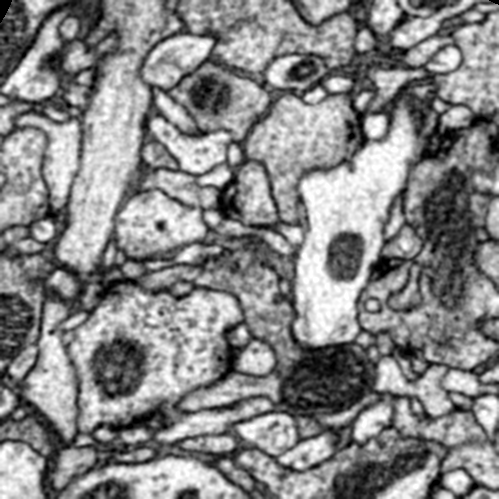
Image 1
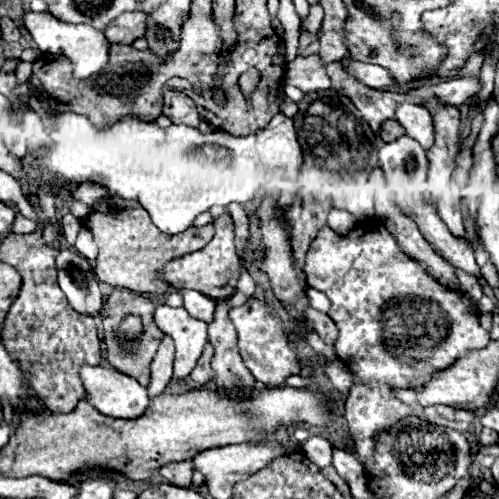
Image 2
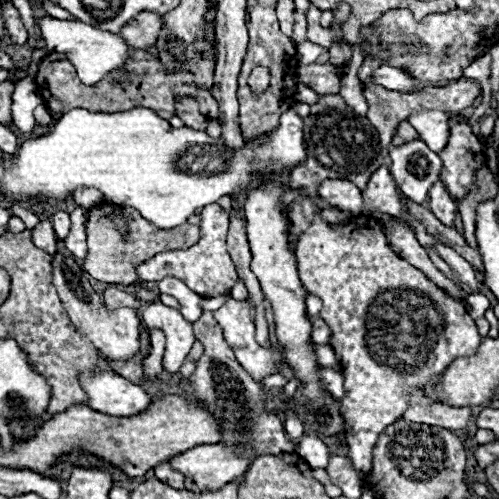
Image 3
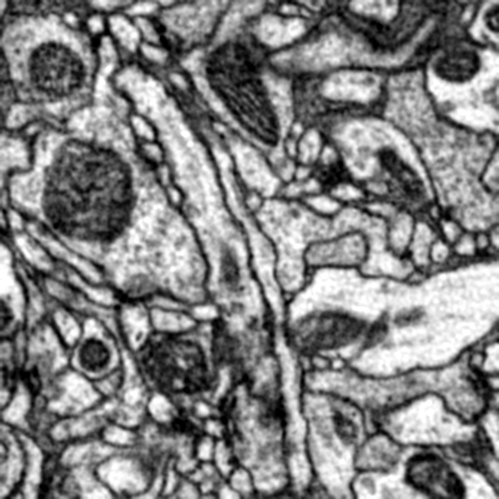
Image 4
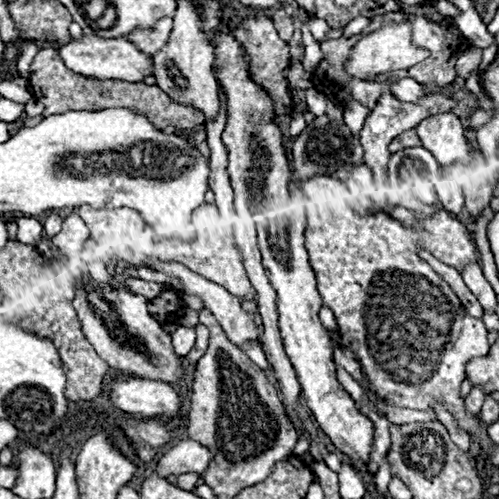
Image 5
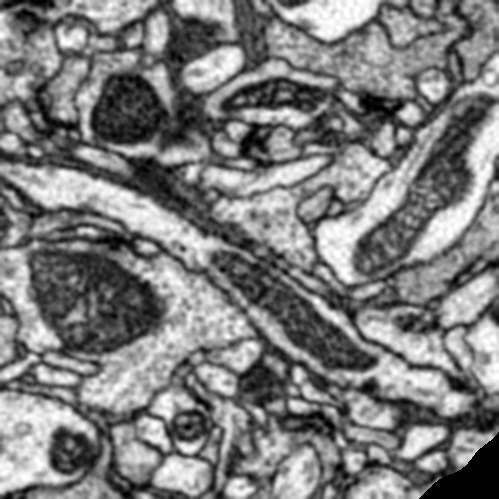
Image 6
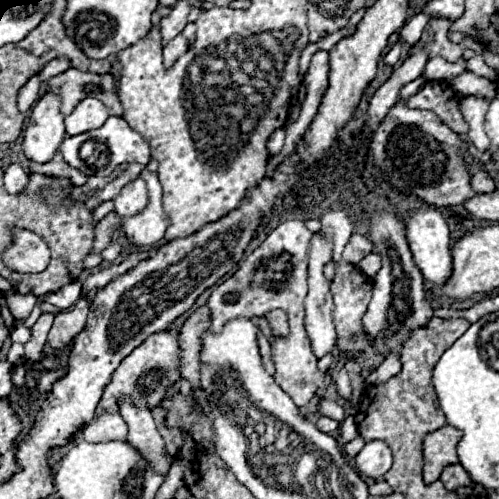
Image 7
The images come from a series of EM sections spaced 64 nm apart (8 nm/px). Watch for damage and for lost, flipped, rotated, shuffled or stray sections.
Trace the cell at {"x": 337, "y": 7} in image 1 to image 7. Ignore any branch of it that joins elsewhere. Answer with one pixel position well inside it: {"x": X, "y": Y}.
{"x": 438, "y": 448}

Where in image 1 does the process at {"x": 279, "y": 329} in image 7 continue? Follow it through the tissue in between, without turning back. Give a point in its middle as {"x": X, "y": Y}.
{"x": 294, "y": 137}

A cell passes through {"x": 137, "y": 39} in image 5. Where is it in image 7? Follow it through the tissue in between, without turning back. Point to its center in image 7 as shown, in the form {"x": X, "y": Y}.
{"x": 109, "y": 425}

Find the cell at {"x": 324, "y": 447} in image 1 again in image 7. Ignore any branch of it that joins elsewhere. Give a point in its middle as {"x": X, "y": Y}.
{"x": 46, "y": 130}

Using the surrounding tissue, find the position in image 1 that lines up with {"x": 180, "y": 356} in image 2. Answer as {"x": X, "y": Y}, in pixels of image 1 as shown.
{"x": 181, "y": 138}

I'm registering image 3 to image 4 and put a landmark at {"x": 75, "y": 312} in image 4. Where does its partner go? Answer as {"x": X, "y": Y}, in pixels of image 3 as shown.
{"x": 431, "y": 212}

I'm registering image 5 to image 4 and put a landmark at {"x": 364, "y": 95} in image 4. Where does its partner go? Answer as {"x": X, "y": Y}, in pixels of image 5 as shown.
{"x": 123, "y": 384}

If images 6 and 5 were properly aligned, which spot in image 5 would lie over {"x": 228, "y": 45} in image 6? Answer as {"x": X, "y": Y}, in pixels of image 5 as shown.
{"x": 127, "y": 406}

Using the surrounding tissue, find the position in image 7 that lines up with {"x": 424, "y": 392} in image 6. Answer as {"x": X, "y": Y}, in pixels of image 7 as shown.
{"x": 73, "y": 390}

